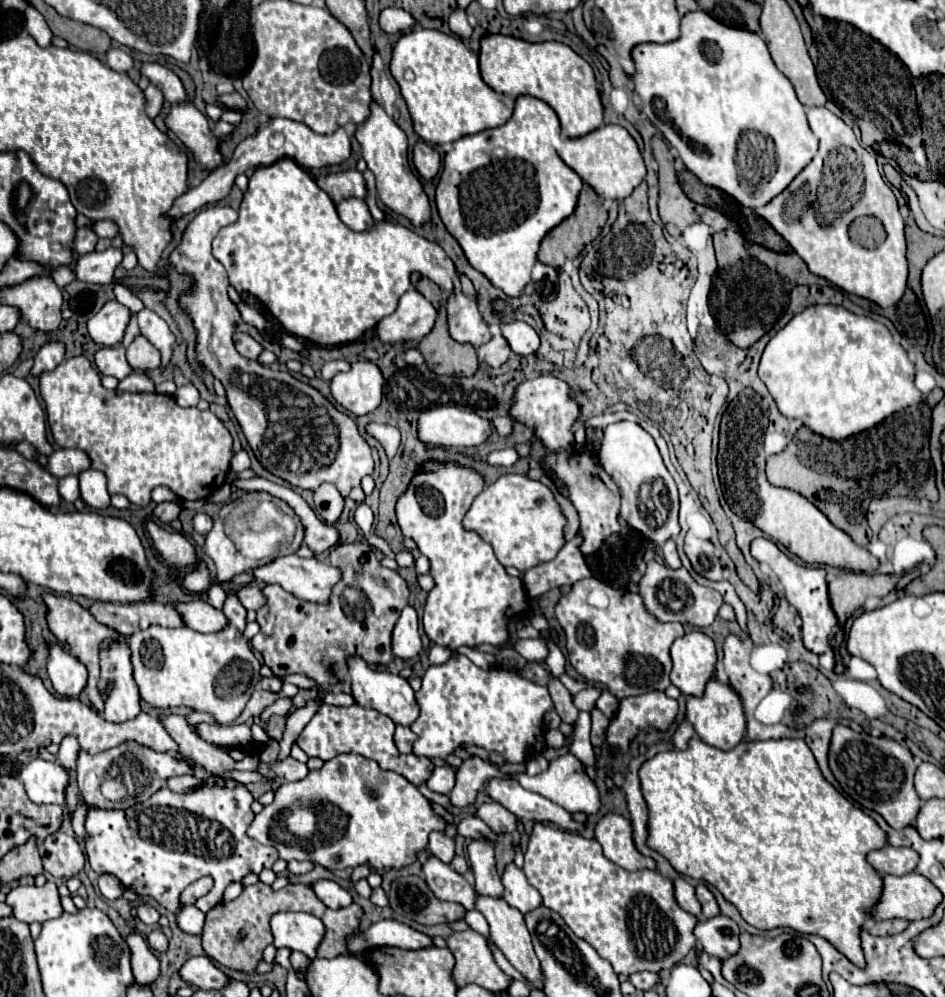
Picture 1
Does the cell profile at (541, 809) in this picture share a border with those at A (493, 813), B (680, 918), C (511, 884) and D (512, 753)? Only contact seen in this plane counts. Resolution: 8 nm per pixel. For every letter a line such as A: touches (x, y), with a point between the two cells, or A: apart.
A: touches (504, 807)
B: touches (557, 826)
C: apart
D: apart

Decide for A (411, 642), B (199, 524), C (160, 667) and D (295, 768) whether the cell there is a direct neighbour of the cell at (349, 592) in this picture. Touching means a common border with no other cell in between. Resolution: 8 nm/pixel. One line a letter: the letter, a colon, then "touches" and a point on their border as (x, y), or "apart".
A: touches (392, 631)
B: apart
C: touches (255, 652)
D: apart

